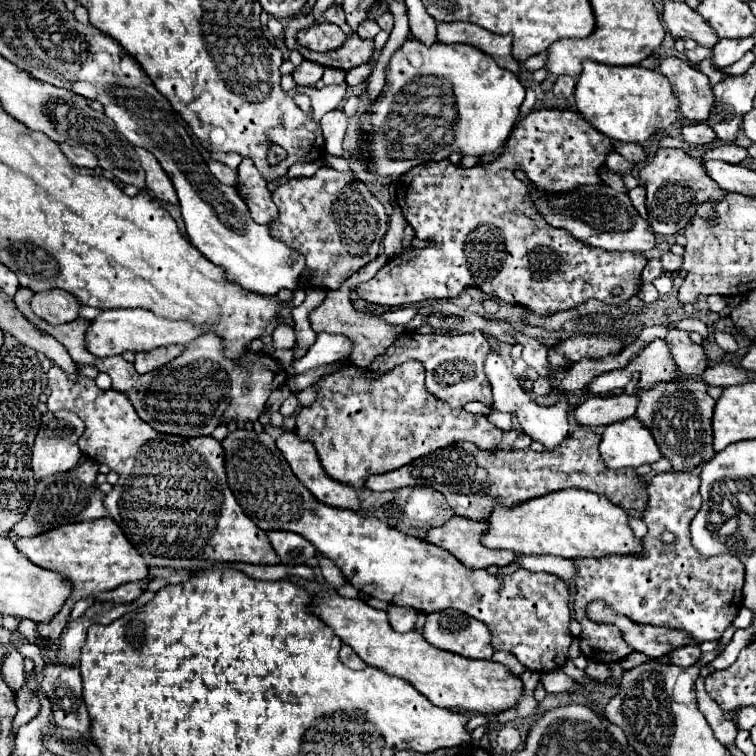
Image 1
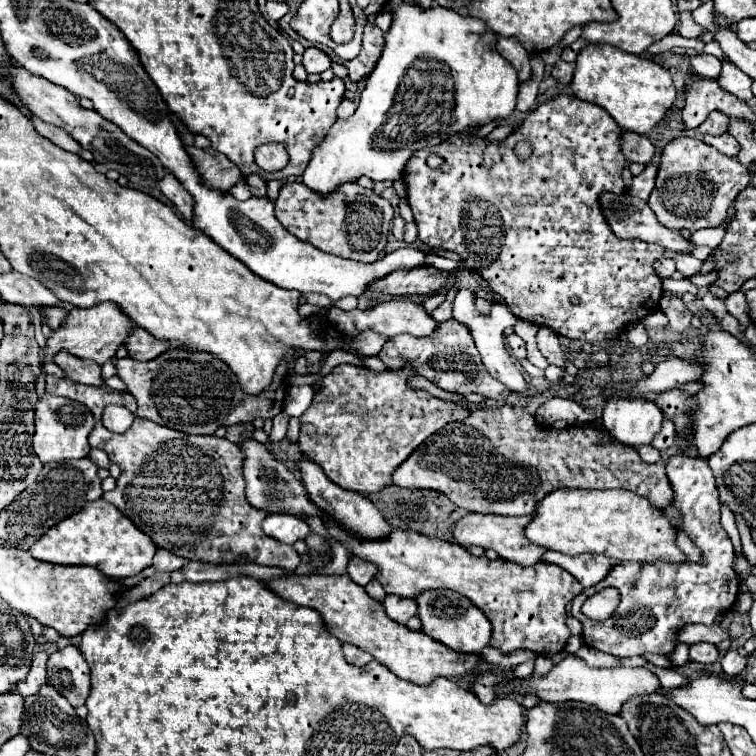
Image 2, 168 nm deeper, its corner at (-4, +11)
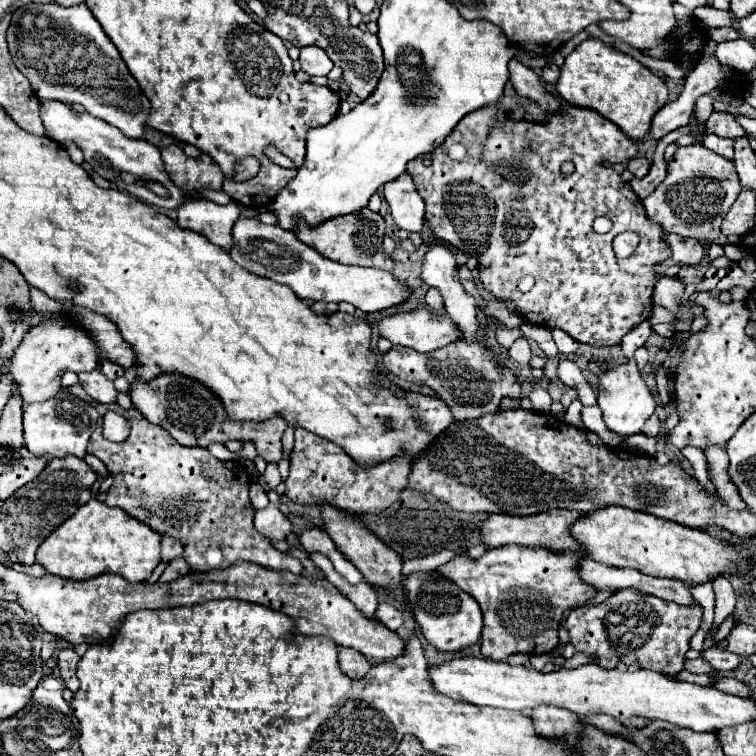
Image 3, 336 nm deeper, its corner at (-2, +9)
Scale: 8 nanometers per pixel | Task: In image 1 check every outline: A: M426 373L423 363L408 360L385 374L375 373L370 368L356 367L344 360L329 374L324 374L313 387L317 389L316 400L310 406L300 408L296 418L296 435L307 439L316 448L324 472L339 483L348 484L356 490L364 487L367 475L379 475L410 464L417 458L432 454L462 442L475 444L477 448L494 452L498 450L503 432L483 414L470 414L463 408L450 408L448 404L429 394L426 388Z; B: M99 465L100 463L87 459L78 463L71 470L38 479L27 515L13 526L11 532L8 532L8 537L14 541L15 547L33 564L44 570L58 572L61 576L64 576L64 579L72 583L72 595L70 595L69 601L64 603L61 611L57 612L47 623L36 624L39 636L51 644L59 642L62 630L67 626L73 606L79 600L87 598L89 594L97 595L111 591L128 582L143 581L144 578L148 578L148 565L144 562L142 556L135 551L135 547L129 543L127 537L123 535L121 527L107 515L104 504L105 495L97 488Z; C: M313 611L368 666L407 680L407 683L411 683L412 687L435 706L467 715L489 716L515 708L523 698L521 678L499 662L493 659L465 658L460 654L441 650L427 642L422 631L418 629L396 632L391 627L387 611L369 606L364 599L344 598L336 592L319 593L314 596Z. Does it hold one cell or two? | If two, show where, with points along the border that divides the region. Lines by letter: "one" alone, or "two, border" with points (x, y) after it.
A: one
B: two, border (107, 517), (103, 516), (95, 519), (65, 523), (36, 535), (22, 536), (13, 540)
C: one

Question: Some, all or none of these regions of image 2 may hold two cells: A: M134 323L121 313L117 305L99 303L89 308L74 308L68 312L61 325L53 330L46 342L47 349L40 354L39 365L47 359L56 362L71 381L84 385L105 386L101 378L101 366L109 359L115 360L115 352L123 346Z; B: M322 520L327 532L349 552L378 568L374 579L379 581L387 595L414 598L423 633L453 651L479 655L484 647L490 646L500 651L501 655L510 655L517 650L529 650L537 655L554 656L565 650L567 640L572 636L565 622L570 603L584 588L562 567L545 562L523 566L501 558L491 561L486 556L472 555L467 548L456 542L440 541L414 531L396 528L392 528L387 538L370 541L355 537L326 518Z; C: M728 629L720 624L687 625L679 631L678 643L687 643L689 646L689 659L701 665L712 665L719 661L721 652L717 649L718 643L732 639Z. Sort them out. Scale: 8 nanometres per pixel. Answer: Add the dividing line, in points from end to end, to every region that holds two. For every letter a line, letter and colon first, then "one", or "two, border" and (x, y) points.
A: two, border (55, 361), (54, 357), (62, 349), (74, 356), (90, 359), (100, 366)
B: two, border (414, 598), (427, 588), (446, 588), (463, 594), (490, 622), (489, 645)
C: two, border (690, 646), (699, 641), (712, 642), (715, 646)

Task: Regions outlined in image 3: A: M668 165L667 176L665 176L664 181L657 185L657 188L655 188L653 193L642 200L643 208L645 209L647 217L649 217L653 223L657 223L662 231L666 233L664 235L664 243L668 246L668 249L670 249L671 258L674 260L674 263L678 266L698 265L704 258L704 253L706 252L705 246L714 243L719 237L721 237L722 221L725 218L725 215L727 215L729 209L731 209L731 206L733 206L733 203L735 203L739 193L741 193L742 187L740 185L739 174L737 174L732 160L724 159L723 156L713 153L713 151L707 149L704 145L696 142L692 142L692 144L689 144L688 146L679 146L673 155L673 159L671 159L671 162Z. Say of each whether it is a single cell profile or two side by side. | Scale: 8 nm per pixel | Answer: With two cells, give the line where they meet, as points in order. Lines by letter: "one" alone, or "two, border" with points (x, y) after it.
A: two, border (666, 234), (673, 232), (682, 236), (696, 238), (705, 245)

